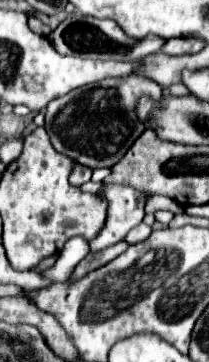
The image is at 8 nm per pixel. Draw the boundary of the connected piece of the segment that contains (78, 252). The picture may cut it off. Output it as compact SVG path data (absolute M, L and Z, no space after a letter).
M72 238L66 242L64 250L60 252L60 258L56 260L56 264L50 270L44 270L42 276L50 278L52 282L64 282L70 272L76 268L76 264L90 254L90 246L86 240L82 238Z

